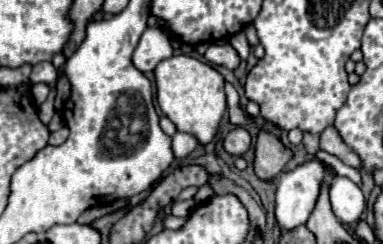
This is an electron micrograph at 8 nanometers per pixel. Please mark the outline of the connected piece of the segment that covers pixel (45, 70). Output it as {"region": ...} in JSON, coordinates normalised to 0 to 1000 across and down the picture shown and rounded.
{"region":[[[99,254],[99,262],[84,279],[84,303],[78,303],[78,336],[84,336],[84,344],[99,344],[99,336],[141,344],[146,320],[151,320],[151,295],[146,295],[146,279],[136,270],[136,254]]]}

